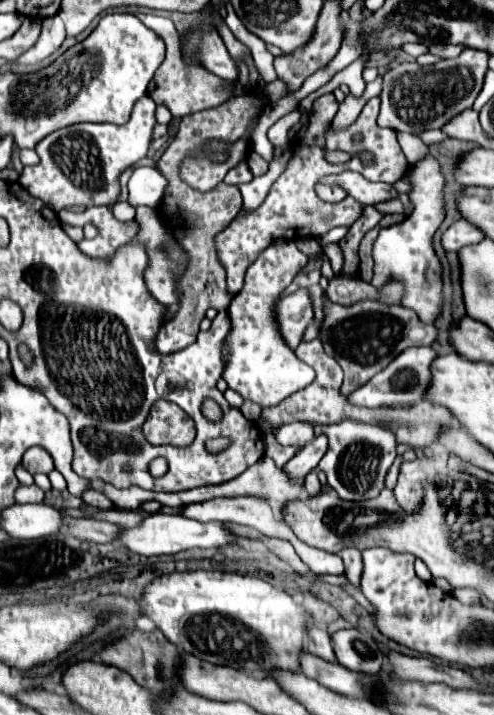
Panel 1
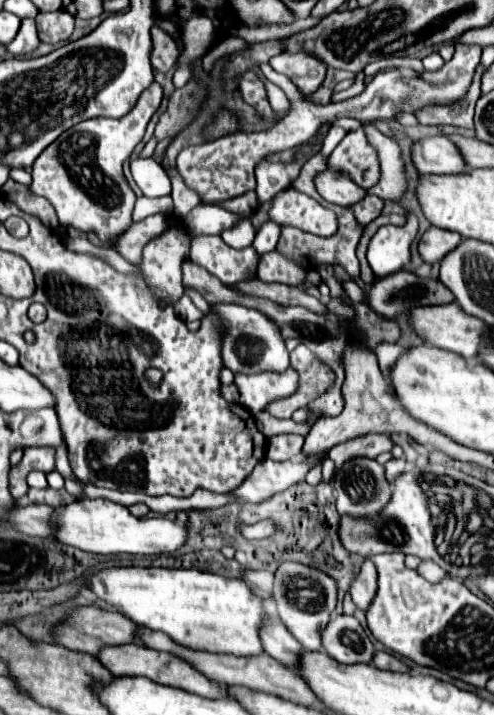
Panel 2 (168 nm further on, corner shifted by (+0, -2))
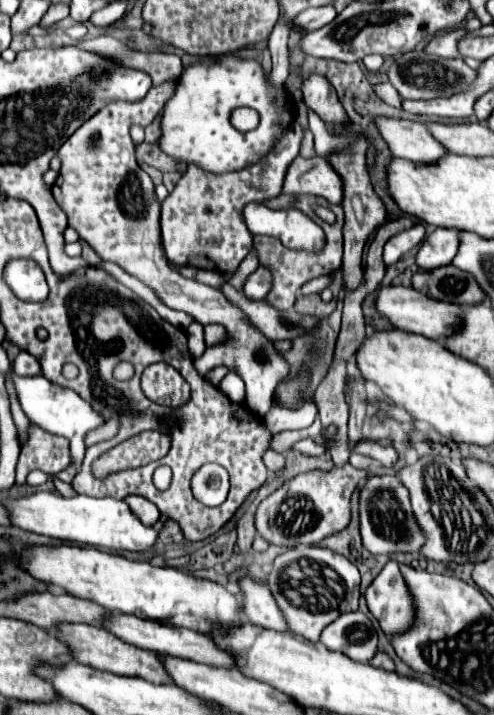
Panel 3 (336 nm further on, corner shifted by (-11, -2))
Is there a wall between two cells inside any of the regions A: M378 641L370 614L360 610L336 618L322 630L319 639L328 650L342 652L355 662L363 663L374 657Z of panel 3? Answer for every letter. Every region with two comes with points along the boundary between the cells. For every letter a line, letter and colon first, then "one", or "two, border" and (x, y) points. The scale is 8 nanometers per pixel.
A: one

